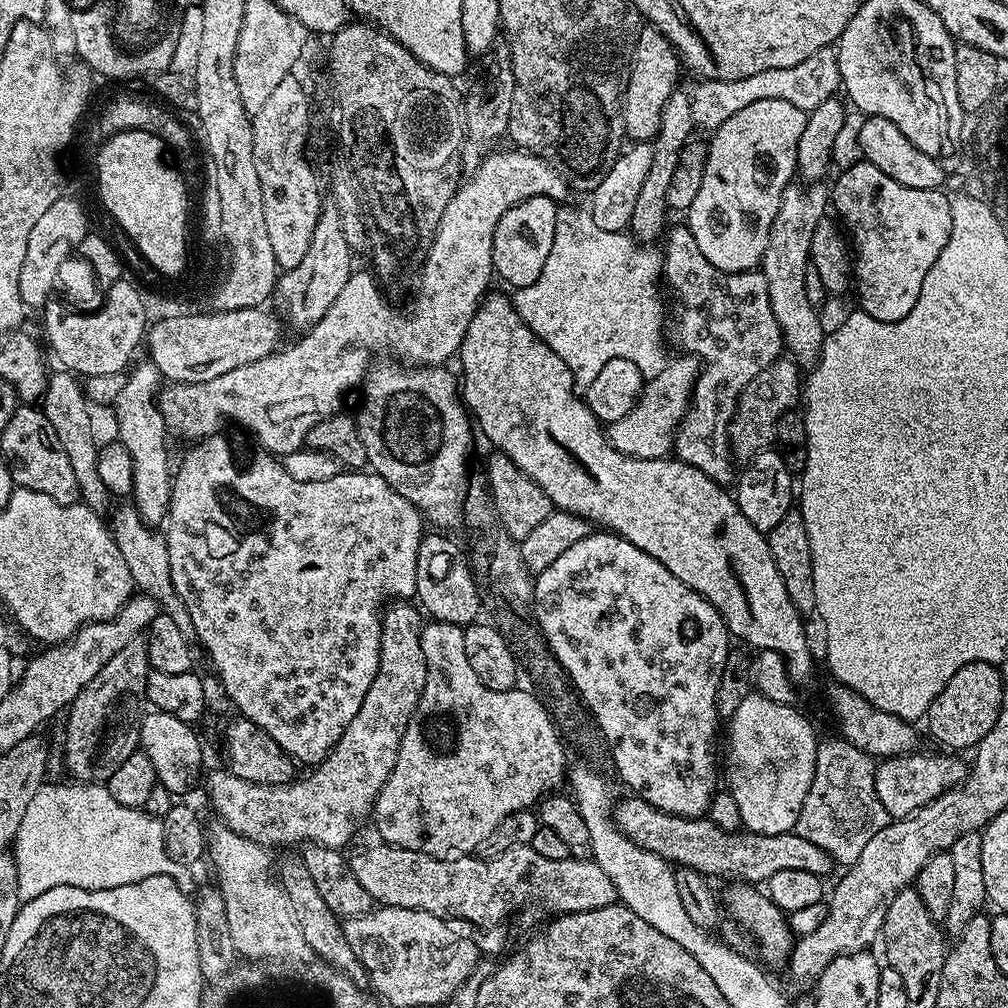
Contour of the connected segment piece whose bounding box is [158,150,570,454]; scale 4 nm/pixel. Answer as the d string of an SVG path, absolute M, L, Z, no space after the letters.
M523 150L512 152L489 152L476 170L471 173L457 188L454 198L446 205L442 214L442 222L436 231L436 237L422 261L424 273L420 276L420 289L416 292L416 301L409 312L395 308L384 297L381 281L371 271L353 271L352 277L342 286L338 298L334 298L334 306L326 310L326 314L317 324L303 333L297 344L288 349L277 350L272 355L258 362L250 362L246 366L238 366L238 370L226 370L226 374L218 374L218 378L210 378L210 382L201 384L178 384L168 382L160 389L158 403L160 413L166 422L169 433L185 436L189 442L199 441L206 436L215 436L227 420L241 424L248 432L256 435L259 447L269 454L283 454L305 447L310 430L318 426L318 422L329 420L341 411L340 403L344 395L352 387L359 385L368 375L374 358L379 352L392 348L397 361L408 366L444 366L448 359L459 353L462 342L466 338L466 330L470 330L470 322L476 316L486 293L488 283L494 280L492 271L492 255L494 254L494 230L498 226L498 218L506 214L518 202L526 198L545 196L557 202L564 202L570 193L570 185L559 167L549 161Z

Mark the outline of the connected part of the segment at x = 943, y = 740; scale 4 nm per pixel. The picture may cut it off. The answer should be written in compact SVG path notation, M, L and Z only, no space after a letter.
M974 662L962 666L962 670L958 670L958 674L954 674L946 686L942 686L942 694L938 694L938 698L934 698L928 708L926 725L929 734L938 743L945 744L940 746L948 750L975 749L982 738L990 734L994 722L998 722L998 714L1002 710L1003 685L1000 669L995 664Z

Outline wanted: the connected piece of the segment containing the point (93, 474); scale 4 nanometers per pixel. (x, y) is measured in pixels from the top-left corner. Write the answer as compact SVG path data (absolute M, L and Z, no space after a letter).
M67 370L59 371L53 371L48 377L48 385L42 397L42 411L46 422L54 426L58 442L62 442L62 450L74 470L74 478L78 478L80 500L90 510L94 510L94 514L107 517L114 507L114 500L98 474L98 439L96 440L96 428L92 425L93 409L84 394L83 383L73 373Z

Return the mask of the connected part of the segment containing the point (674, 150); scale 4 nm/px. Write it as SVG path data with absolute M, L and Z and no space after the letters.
M672 91L670 98L666 98L666 106L662 108L662 122L656 131L656 139L651 141L650 170L646 173L646 179L642 181L642 190L638 190L638 199L634 202L634 214L630 225L631 235L645 246L655 245L665 235L666 225L669 223L667 220L668 216L670 217L668 207L670 181L674 178L674 170L678 166L678 158L682 150L694 136L694 114L690 110L691 101L691 95L687 91Z

